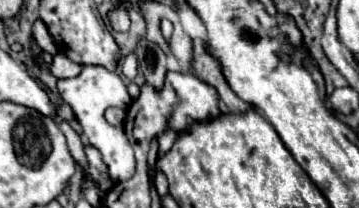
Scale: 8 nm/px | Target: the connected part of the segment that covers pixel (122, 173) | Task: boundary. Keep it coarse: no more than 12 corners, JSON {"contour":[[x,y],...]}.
{"contour":[[83,66],[59,78],[89,142],[115,182],[131,178],[135,156],[123,128],[103,116],[131,104],[121,76]]}

